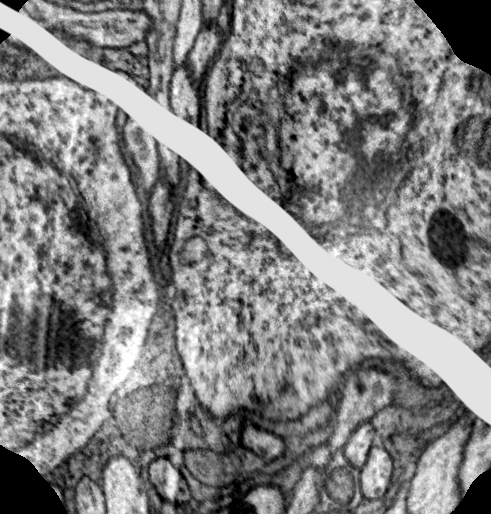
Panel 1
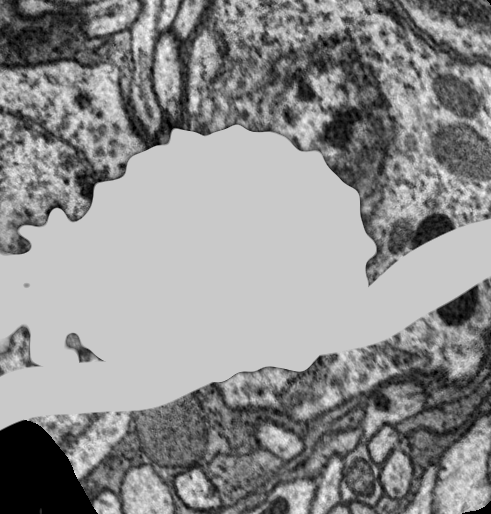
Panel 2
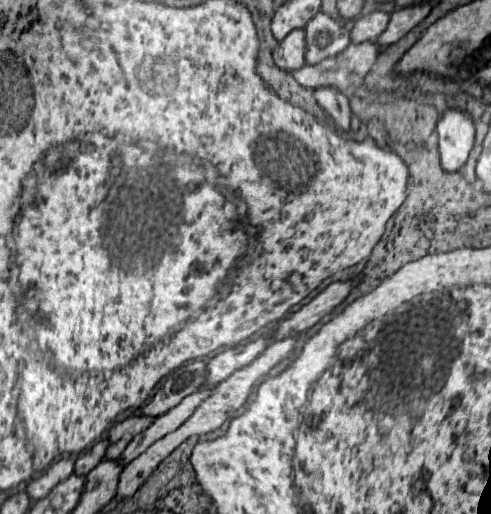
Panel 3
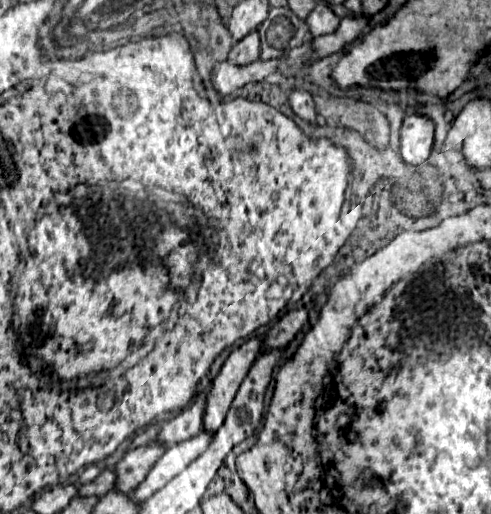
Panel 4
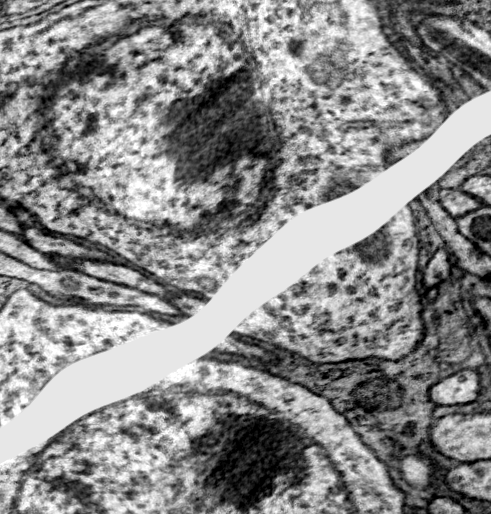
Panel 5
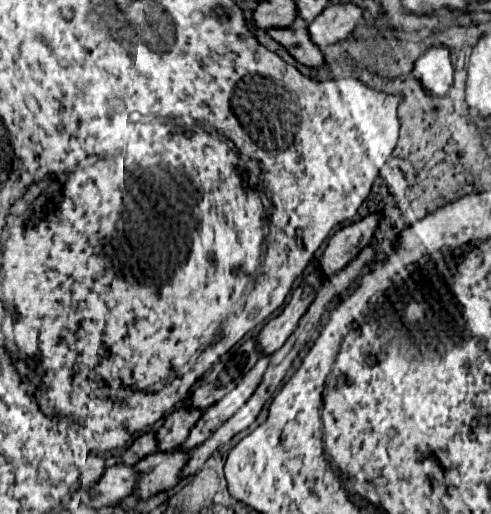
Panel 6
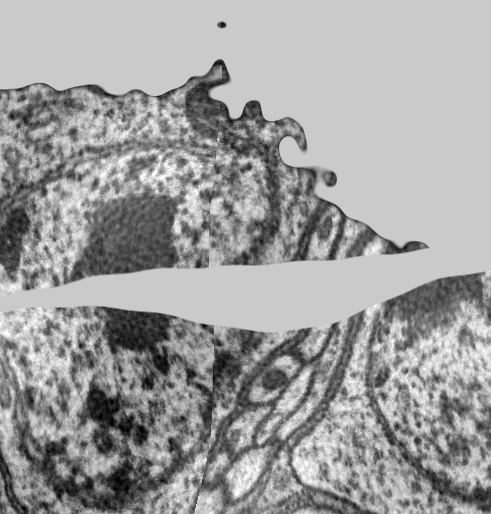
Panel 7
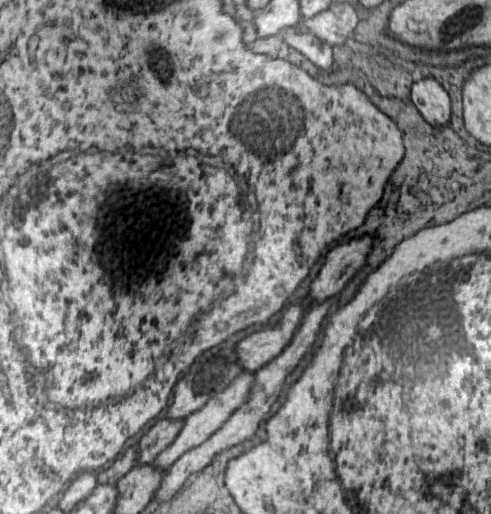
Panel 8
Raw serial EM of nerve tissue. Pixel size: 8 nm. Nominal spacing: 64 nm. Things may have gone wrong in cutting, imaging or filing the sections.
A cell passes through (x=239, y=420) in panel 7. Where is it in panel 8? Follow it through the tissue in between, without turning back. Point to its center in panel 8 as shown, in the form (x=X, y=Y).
(x=159, y=438)

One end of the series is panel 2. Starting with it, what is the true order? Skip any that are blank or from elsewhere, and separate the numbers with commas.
2, 1, 4, 5, 3, 8, 6, 7

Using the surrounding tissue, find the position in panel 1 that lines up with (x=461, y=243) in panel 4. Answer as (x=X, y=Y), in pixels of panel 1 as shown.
(x=79, y=403)

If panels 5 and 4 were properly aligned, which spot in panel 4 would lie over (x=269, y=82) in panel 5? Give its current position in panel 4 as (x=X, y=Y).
(x=114, y=167)

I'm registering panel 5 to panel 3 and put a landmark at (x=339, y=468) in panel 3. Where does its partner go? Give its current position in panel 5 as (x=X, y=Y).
(x=129, y=452)

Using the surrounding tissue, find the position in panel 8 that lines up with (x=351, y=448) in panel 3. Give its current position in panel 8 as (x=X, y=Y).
(x=385, y=419)

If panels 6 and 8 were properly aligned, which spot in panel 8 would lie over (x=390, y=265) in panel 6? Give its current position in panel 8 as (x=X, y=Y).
(x=394, y=276)

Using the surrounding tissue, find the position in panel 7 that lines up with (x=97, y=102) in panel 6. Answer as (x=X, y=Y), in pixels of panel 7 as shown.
(x=54, y=126)

